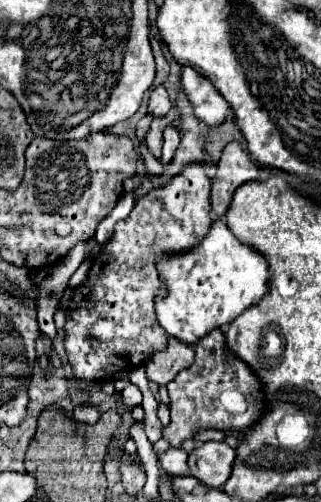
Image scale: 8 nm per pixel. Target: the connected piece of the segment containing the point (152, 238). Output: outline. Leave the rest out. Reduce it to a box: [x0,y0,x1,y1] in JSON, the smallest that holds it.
[66,162,212,388]

